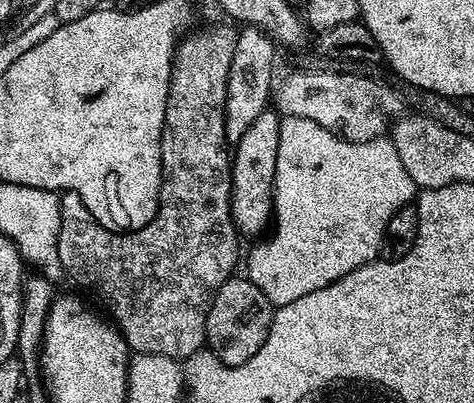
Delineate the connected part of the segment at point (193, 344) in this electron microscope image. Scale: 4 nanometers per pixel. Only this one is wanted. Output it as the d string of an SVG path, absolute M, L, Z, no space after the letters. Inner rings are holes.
M230 23L211 24L200 32L191 30L176 43L175 57L171 63L171 81L167 87L167 105L165 106L165 122L163 123L163 141L161 142L161 162L163 163L163 185L159 191L159 209L157 214L141 230L136 232L121 233L111 232L103 228L89 214L85 202L75 192L65 192L60 195L61 226L60 237L57 238L57 254L61 258L61 266L64 267L66 275L77 283L92 288L101 299L107 303L110 319L114 321L123 338L127 342L128 349L132 353L144 356L168 356L174 360L184 360L194 352L204 347L207 339L207 308L215 296L215 291L232 279L235 263L240 263L239 240L235 223L231 221L231 161L232 157L228 152L227 135L225 134L225 98L227 97L227 83L229 82L229 66L233 62L233 46L237 46L238 31Z

